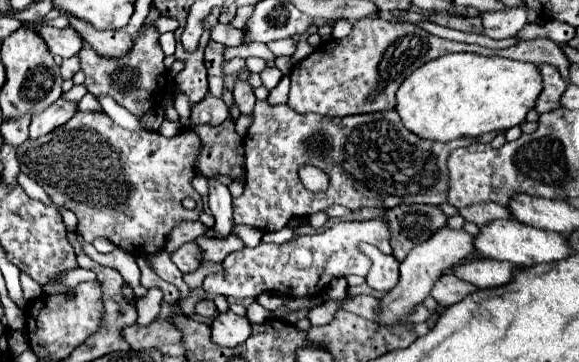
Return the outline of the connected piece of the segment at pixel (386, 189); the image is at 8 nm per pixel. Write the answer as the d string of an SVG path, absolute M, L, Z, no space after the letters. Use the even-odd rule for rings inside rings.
M257 102L253 112L253 122L243 140L245 146L245 192L233 200L233 222L247 224L265 232L275 232L287 226L291 218L307 218L315 212L329 208L331 204L341 204L351 210L357 208L395 208L399 204L427 204L437 206L445 202L445 192L449 190L449 174L445 158L451 150L473 144L473 138L459 138L453 142L433 142L417 138L409 132L395 110L357 114L345 118L329 118L319 114L297 114L287 104L271 106L269 102ZM301 166L317 166L329 176L329 190L321 194L311 194L299 180Z

